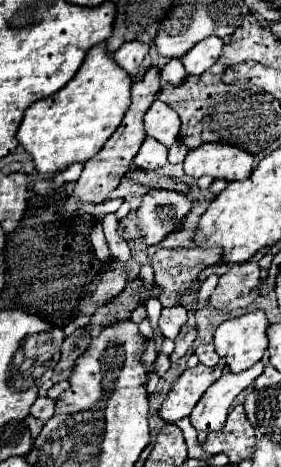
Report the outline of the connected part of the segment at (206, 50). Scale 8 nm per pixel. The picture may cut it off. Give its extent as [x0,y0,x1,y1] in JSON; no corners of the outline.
[183,37,223,75]

